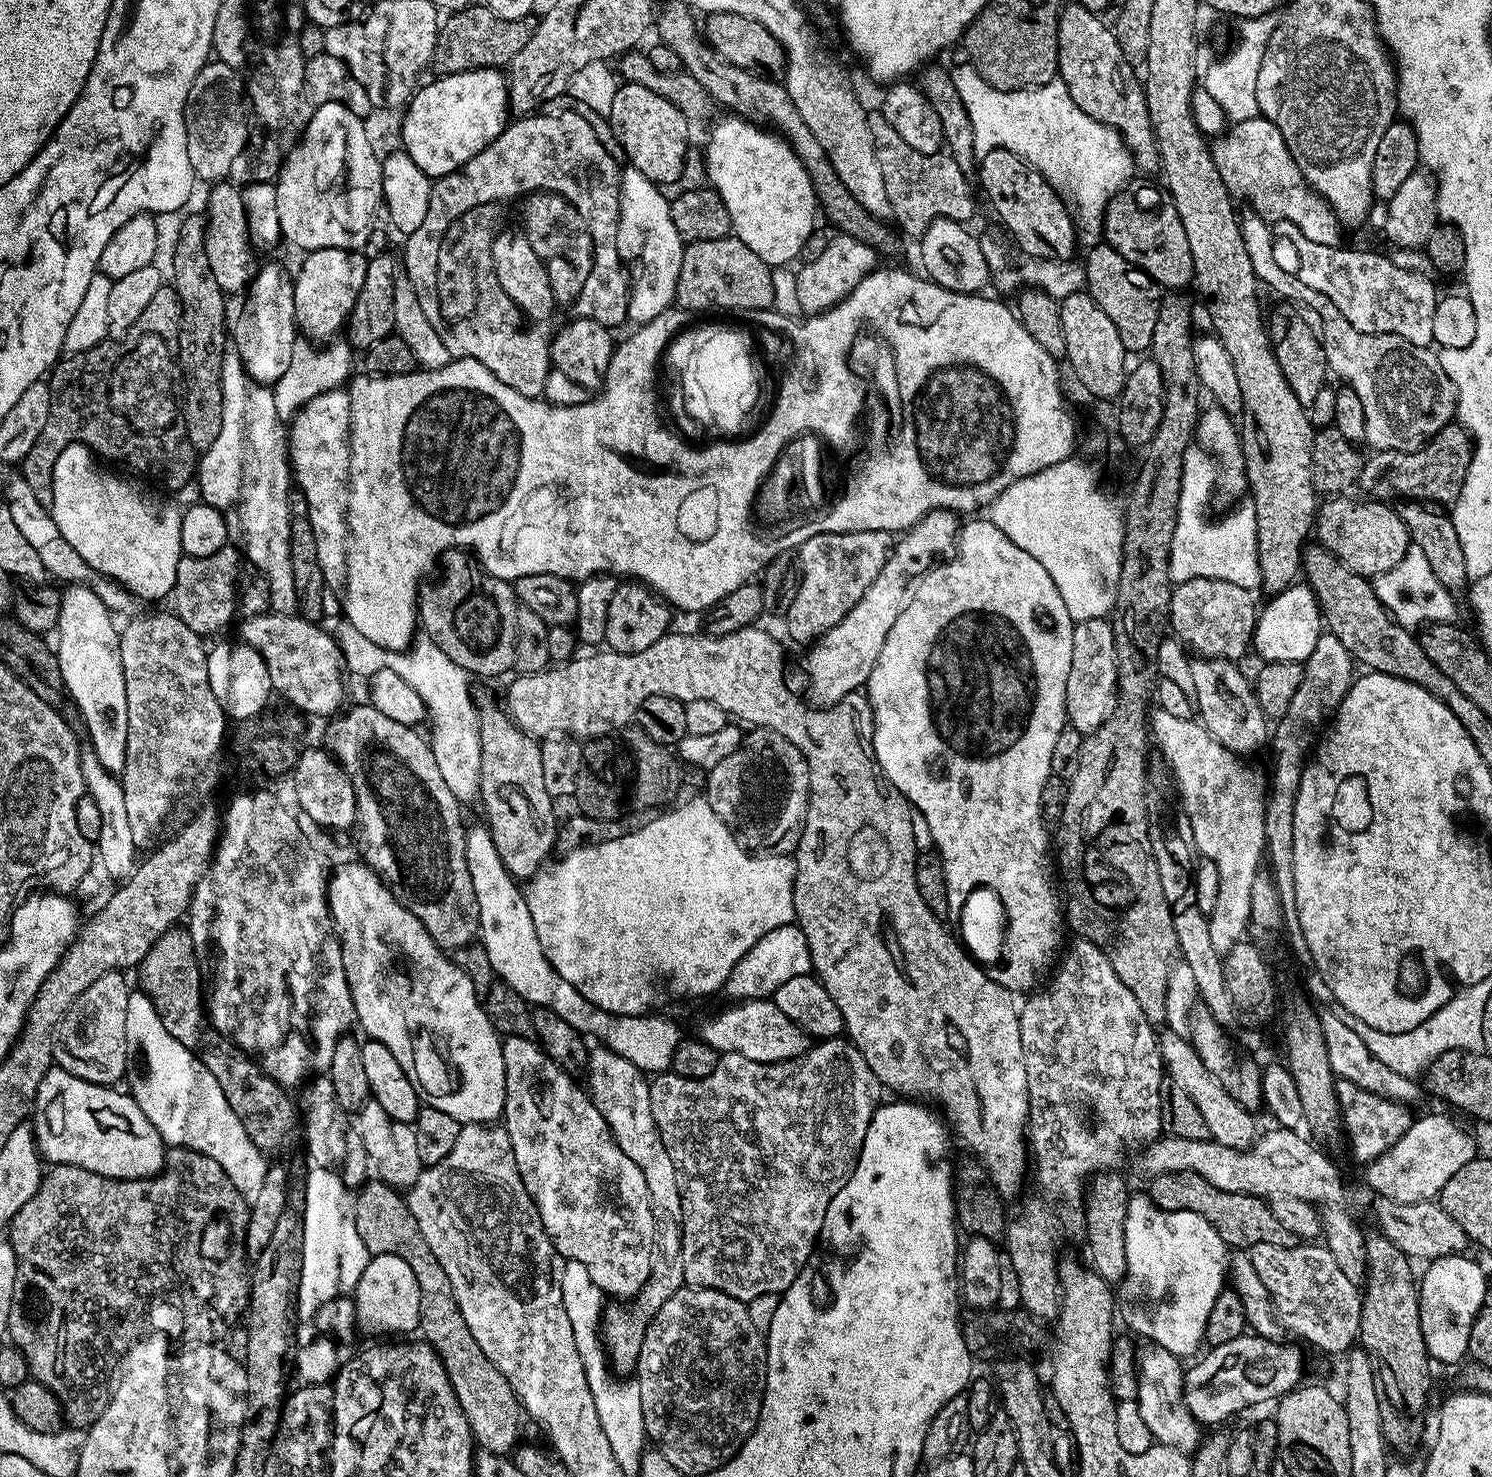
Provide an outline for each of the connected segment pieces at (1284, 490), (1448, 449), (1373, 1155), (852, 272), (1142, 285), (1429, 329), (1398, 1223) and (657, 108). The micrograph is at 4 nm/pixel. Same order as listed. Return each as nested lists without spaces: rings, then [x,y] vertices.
[[[1268,336],[1264,340],[1228,340],[1228,344],[1223,344],[1226,352],[1230,354],[1231,360],[1234,362],[1235,373],[1238,375],[1239,392],[1242,394],[1243,406],[1240,416],[1240,445],[1243,447],[1243,460],[1245,476],[1248,480],[1248,494],[1251,494],[1251,505],[1255,510],[1255,518],[1257,519],[1257,562],[1259,563],[1261,574],[1261,589],[1266,590],[1267,595],[1273,596],[1279,592],[1283,592],[1299,577],[1302,563],[1303,563],[1303,549],[1307,543],[1306,538],[1311,535],[1314,523],[1315,514],[1318,510],[1318,498],[1313,486],[1313,476],[1311,472],[1312,466],[1312,448],[1313,438],[1316,429],[1313,426],[1307,407],[1298,401],[1294,395],[1294,390],[1291,389],[1290,384],[1286,381],[1285,375],[1281,372],[1281,367],[1278,366],[1275,349],[1271,342],[1271,337]]]
[[[1449,426],[1431,437],[1424,447],[1415,448],[1412,452],[1377,451],[1372,457],[1369,455],[1365,459],[1358,488],[1364,491],[1361,493],[1371,494],[1381,502],[1391,501],[1391,496],[1400,495],[1400,498],[1409,500],[1451,506],[1456,503],[1456,495],[1460,493],[1460,487],[1468,473],[1473,447],[1463,427]]]
[[[1337,1079],[1336,1097],[1340,1103],[1340,1119],[1346,1144],[1348,1140],[1348,1148],[1361,1166],[1367,1166],[1380,1155],[1386,1154],[1406,1134],[1414,1121],[1413,1114],[1408,1113],[1409,1109],[1405,1105],[1378,1094],[1370,1094],[1354,1086],[1354,1082]]]
[[[841,232],[833,235],[825,253],[814,262],[804,264],[802,270],[796,272],[795,290],[801,311],[816,316],[834,308],[856,288],[862,277],[877,267],[876,256],[878,256],[877,249],[850,235]]]
[[[1100,242],[1097,248],[1088,252],[1088,261],[1083,261],[1084,283],[1086,291],[1094,303],[1106,313],[1106,318],[1114,322],[1114,330],[1118,330],[1118,338],[1122,338],[1122,346],[1129,353],[1147,353],[1154,338],[1154,322],[1158,322],[1158,310],[1162,289],[1155,280],[1145,274],[1141,268],[1135,268],[1118,250],[1114,250],[1106,242]]]
[[[1288,220],[1279,221],[1275,225],[1274,232],[1277,237],[1285,236],[1296,251],[1296,264],[1300,269],[1295,269],[1295,276],[1302,282],[1306,282],[1310,290],[1318,290],[1318,294],[1330,298],[1330,302],[1338,306],[1338,310],[1346,318],[1346,322],[1354,326],[1354,330],[1375,336],[1390,334],[1423,348],[1433,343],[1434,310],[1438,291],[1436,292],[1435,286],[1427,280],[1424,272],[1411,272],[1408,268],[1398,266],[1387,255],[1379,256],[1376,252],[1355,252],[1347,246],[1335,248],[1322,246],[1318,242],[1310,242],[1310,238],[1306,238],[1306,234],[1302,234],[1302,230],[1298,230],[1298,226],[1294,226]]]
[[[1381,1198],[1375,1202],[1376,1224],[1380,1227],[1377,1229],[1413,1261],[1431,1262],[1439,1256],[1463,1253],[1467,1249],[1464,1247],[1469,1247],[1470,1241],[1462,1226],[1458,1226],[1458,1222],[1454,1222],[1454,1218],[1450,1218],[1450,1214],[1446,1214],[1446,1210],[1439,1203],[1428,1200],[1407,1204]]]
[[[627,82],[612,96],[612,105],[608,108],[608,120],[612,123],[612,132],[620,143],[622,151],[628,155],[627,163],[642,170],[648,180],[658,186],[673,184],[684,173],[684,165],[689,159],[688,128],[690,122],[684,115],[666,102],[654,90]]]

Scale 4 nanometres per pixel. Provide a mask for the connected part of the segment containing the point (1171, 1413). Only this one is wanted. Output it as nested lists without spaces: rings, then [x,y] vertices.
[[[1145,1343],[1137,1357],[1137,1404],[1142,1420],[1149,1427],[1153,1439],[1163,1447],[1185,1454],[1193,1453],[1202,1440],[1201,1425],[1189,1412],[1183,1400],[1185,1367],[1183,1361],[1164,1347]]]

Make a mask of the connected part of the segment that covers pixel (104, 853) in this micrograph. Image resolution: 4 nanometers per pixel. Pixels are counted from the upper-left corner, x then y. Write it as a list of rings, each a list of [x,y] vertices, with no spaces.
[[[92,748],[83,749],[80,752],[80,766],[87,795],[96,802],[102,819],[102,830],[93,851],[92,865],[86,876],[80,880],[80,888],[85,891],[100,888],[112,882],[114,883],[110,885],[124,882],[131,877],[136,867],[136,859],[134,860],[136,849],[130,831],[121,781],[103,766]]]

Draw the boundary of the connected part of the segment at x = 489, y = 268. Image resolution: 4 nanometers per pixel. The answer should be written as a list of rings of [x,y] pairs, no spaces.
[[[420,232],[420,236],[409,235],[405,240],[404,260],[402,256],[403,271],[406,273],[408,281],[414,286],[414,294],[418,296],[418,303],[422,306],[423,313],[426,314],[426,322],[430,322],[430,326],[434,326],[438,338],[442,338],[442,346],[446,346],[446,350],[454,358],[477,360],[482,366],[486,366],[486,370],[490,370],[490,374],[494,374],[494,378],[506,382],[506,386],[518,390],[518,394],[523,396],[540,398],[545,395],[544,379],[547,378],[548,372],[550,373],[550,349],[554,329],[565,318],[593,320],[603,324],[609,330],[615,329],[615,324],[625,323],[628,320],[630,276],[616,249],[616,236],[604,236],[604,232],[600,232],[600,256],[596,256],[596,260],[592,260],[592,264],[584,264],[584,272],[572,272],[572,268],[568,268],[568,264],[572,264],[572,260],[531,260],[528,252],[516,252],[511,256],[506,248],[492,248],[492,244],[484,244],[484,248],[468,248],[468,252],[464,252],[464,240],[460,240],[460,248],[452,248],[452,244],[440,244],[440,240],[436,240],[436,236],[424,236],[424,232]]]

